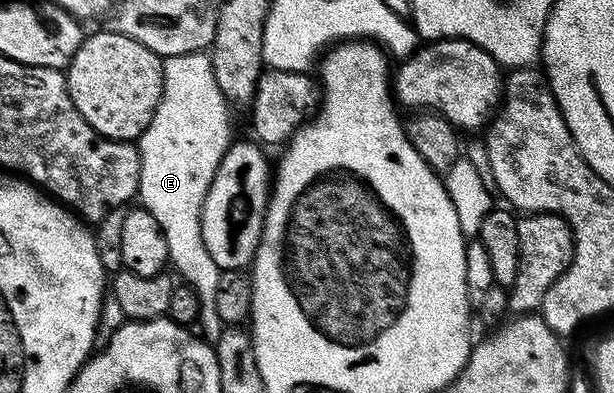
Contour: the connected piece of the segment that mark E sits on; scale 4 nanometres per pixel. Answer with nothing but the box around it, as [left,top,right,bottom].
[137,53,235,296]

